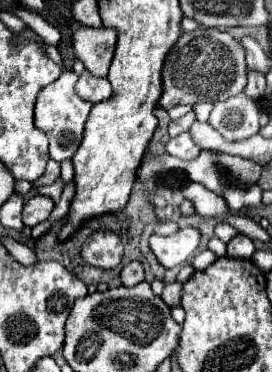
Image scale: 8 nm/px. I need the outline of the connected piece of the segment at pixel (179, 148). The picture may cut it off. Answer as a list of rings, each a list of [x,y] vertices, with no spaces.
[[[184,132],[176,138],[170,138],[168,144],[166,144],[166,152],[176,156],[176,158],[182,158],[182,160],[192,160],[198,156],[200,148],[196,146],[196,142],[192,140],[190,132]]]

